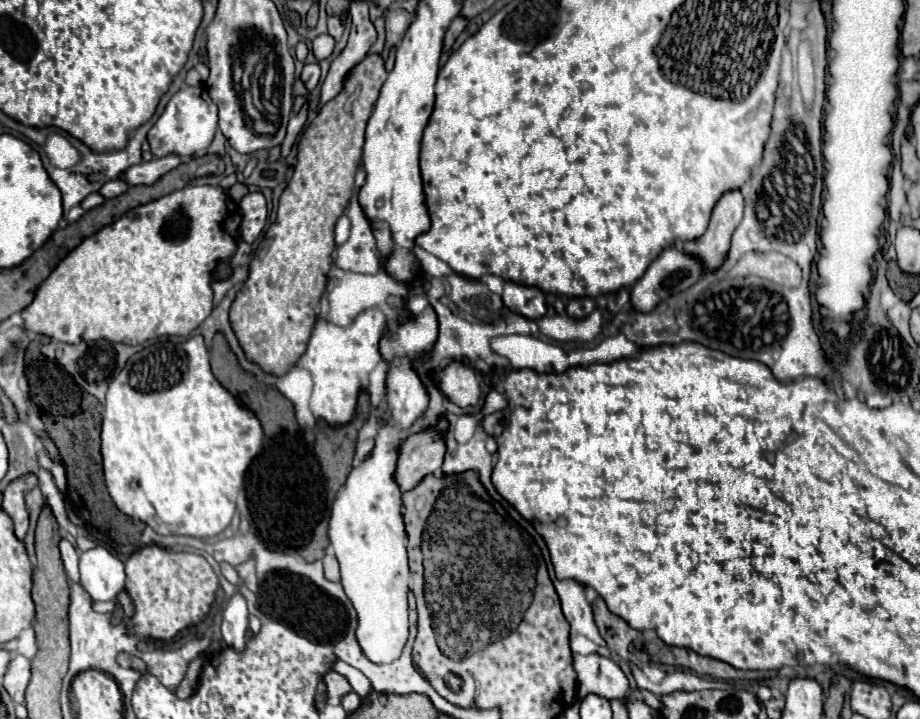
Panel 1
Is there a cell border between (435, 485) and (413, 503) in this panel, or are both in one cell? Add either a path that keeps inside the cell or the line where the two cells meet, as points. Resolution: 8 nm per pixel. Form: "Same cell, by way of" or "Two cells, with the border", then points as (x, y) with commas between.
Same cell, by way of (415, 495)

